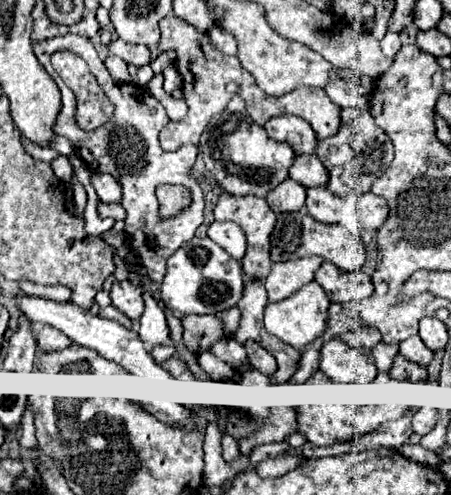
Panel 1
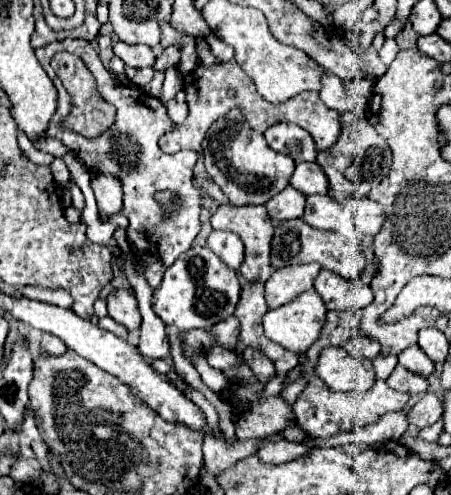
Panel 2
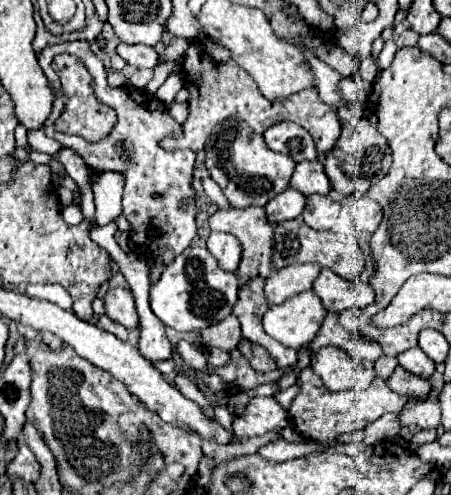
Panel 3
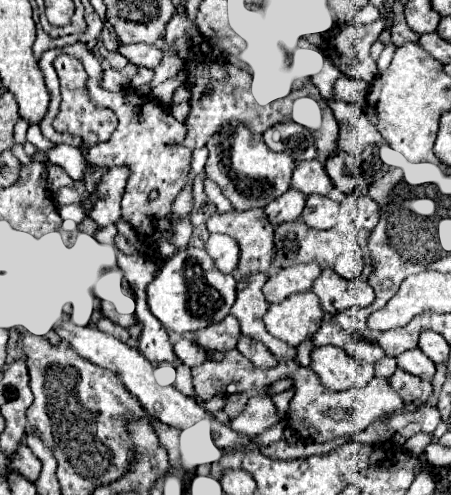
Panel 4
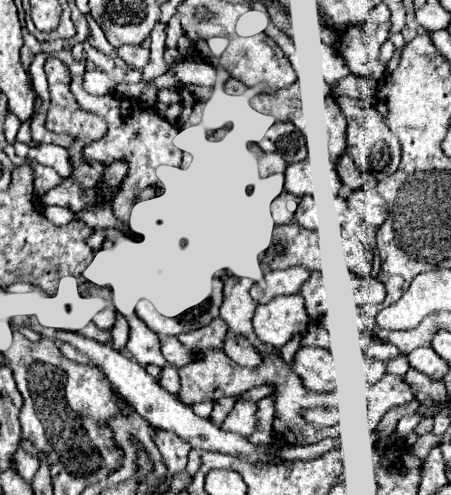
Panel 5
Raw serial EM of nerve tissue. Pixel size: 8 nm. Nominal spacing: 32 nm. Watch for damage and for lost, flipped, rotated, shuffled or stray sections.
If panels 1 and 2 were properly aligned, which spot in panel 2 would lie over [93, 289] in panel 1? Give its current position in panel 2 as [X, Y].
[92, 298]

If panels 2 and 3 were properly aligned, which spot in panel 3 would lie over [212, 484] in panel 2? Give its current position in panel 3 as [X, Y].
[212, 484]

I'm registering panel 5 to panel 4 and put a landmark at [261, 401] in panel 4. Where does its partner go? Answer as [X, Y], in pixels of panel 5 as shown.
[249, 403]

